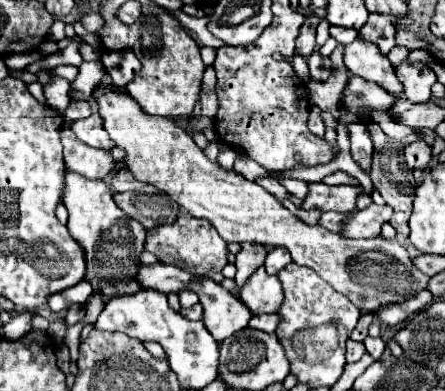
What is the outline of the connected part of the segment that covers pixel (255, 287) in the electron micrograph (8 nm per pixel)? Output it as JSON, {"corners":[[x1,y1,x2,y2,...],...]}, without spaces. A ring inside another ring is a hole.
{"corners":[[261,266,241,288,239,292,241,302,253,312,277,312,279,304,283,302,283,288,277,276,269,276]]}

